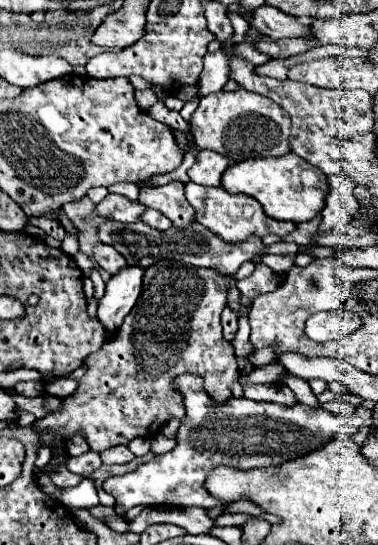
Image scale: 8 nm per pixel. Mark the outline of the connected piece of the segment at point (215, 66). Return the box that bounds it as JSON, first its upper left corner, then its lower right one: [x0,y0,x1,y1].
[199,50,229,94]

